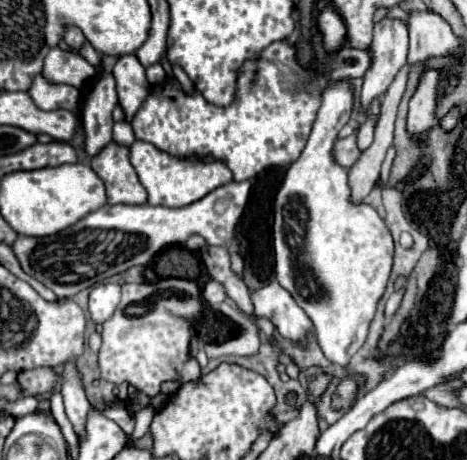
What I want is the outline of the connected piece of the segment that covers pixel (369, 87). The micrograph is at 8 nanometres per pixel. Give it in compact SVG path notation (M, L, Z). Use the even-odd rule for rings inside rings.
M381 19L375 23L373 41L369 45L371 65L365 73L365 83L361 89L363 107L369 107L373 97L387 91L389 83L407 61L407 49L407 25L401 19Z

